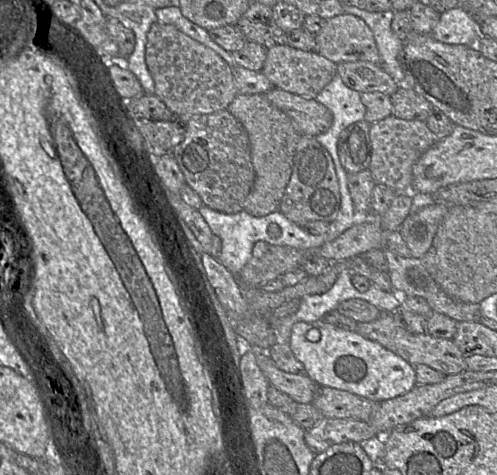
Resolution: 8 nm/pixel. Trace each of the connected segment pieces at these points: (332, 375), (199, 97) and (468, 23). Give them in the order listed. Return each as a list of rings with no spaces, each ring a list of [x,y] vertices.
[[[324,320],[295,323],[289,345],[295,358],[303,364],[305,374],[318,386],[381,402],[404,395],[417,385],[415,367],[403,358],[356,331],[336,327]]]
[[[158,21],[151,25],[145,62],[154,81],[154,94],[181,119],[226,110],[238,95],[232,67],[211,48],[174,25]]]
[[[456,7],[440,14],[430,35],[437,41],[456,45],[476,45],[479,22],[464,8]]]

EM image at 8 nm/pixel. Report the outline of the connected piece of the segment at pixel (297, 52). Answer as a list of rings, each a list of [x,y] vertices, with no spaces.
[[[286,43],[267,49],[262,72],[279,88],[307,98],[316,98],[322,89],[337,75],[337,64],[320,55],[317,51],[304,51]]]

